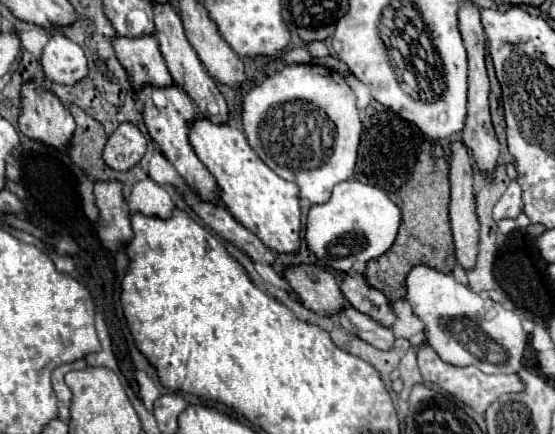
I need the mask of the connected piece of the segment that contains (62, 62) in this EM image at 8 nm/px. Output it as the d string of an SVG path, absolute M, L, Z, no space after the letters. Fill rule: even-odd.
M61 33L49 37L41 55L41 65L45 77L51 83L61 83L61 85L73 85L89 73L83 49Z

